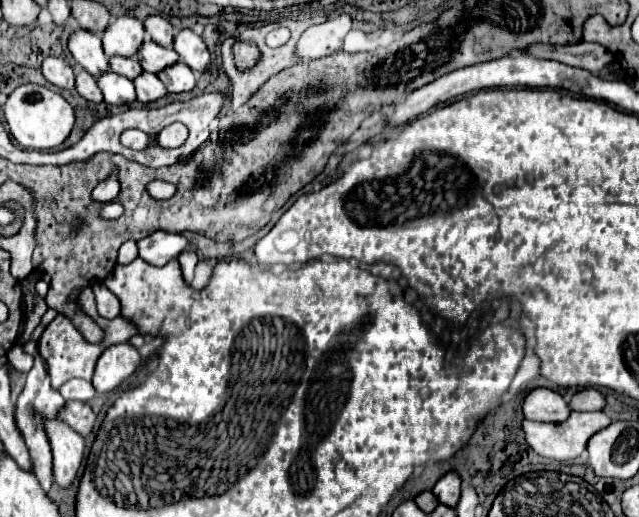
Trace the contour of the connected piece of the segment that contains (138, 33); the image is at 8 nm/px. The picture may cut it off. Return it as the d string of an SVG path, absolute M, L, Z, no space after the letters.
M117 17L109 23L109 29L101 35L103 49L107 57L137 57L137 51L141 49L145 41L145 27L135 17Z

